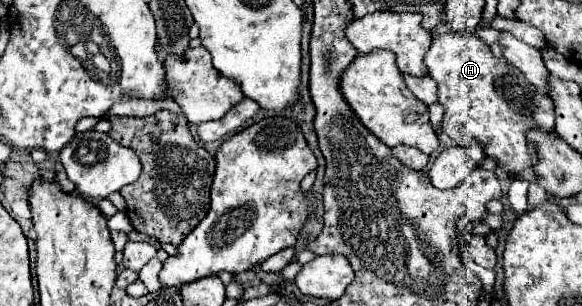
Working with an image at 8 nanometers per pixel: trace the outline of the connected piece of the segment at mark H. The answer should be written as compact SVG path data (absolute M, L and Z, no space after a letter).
M444 32L438 38L434 38L424 58L424 64L428 66L428 76L438 86L438 102L444 106L442 130L458 146L468 146L472 140L478 140L484 146L486 156L494 158L496 164L508 174L516 174L536 164L536 156L530 142L526 140L526 132L532 126L538 126L542 132L554 134L554 104L548 96L536 92L536 88L530 82L526 82L526 78L522 78L520 70L510 66L504 58L496 58L490 52L490 46L480 42L476 36L454 32Z

